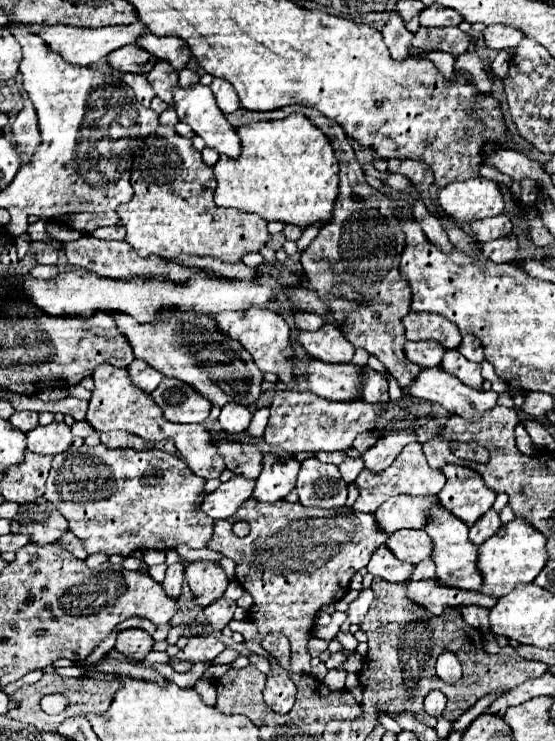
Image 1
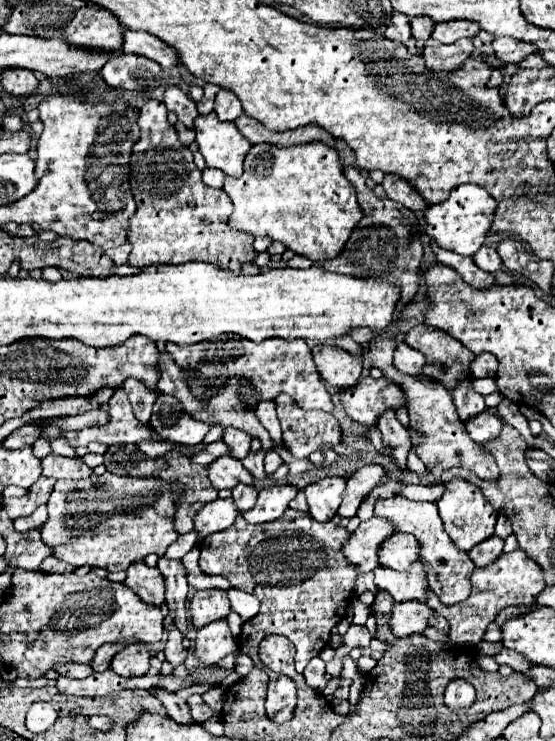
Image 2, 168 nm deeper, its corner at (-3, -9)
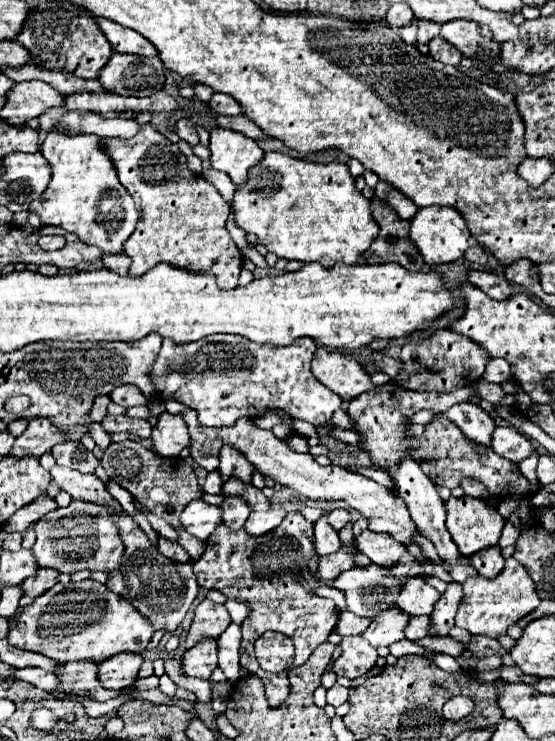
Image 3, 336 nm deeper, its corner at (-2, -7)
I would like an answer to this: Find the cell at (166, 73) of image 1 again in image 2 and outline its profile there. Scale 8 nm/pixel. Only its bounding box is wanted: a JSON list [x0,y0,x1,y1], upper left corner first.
[164,87,198,129]

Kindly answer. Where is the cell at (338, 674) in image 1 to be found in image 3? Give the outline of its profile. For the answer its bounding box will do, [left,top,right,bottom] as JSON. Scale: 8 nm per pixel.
[327,685,349,707]

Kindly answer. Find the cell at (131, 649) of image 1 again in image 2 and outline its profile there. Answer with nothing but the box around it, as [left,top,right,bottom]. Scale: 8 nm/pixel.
[110,643,150,677]

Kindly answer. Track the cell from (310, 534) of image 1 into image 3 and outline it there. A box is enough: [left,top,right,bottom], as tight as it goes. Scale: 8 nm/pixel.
[193,513,339,665]

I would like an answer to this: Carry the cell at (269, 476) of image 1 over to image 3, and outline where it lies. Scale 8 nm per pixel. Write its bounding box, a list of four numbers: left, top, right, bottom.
[245,503,287,535]

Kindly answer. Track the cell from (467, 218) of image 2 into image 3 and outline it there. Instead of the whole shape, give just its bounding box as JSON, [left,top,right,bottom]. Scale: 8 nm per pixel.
[411,205,477,265]

